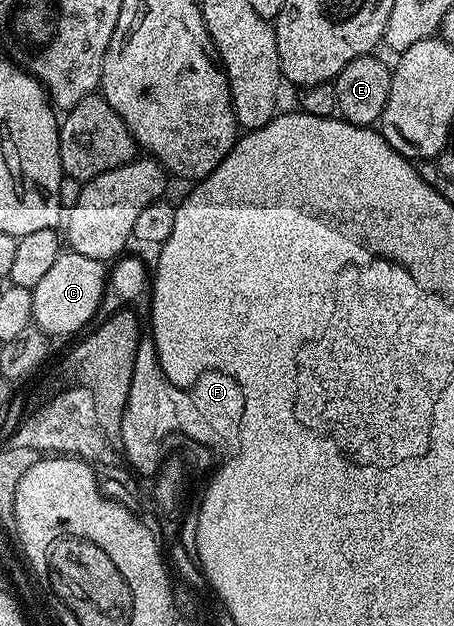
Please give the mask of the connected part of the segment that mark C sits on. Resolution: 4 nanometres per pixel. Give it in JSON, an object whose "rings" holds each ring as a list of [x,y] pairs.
{"rings":[[[61,251],[58,259],[54,259],[50,272],[33,287],[32,290],[32,319],[35,328],[48,334],[49,338],[68,337],[76,333],[88,320],[100,312],[100,303],[106,297],[106,265],[98,259],[86,259],[86,255],[78,255],[71,251]]]}

